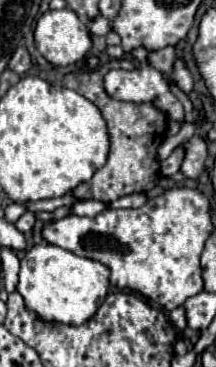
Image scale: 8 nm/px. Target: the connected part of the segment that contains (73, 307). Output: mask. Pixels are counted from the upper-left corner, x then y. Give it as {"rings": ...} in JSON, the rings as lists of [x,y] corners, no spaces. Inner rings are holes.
{"rings":[[[34,245],[22,259],[16,291],[24,297],[26,309],[36,313],[44,323],[84,325],[106,299],[108,277],[108,267],[98,261],[78,257],[56,245]]]}

